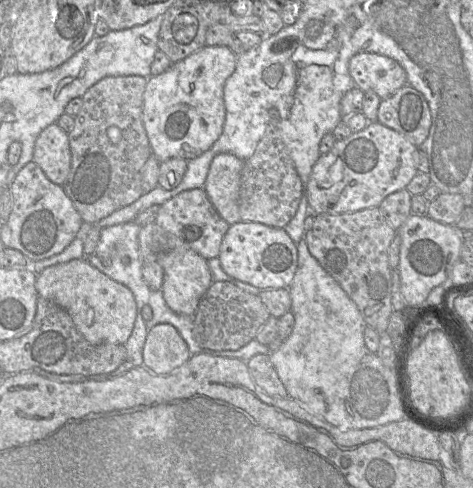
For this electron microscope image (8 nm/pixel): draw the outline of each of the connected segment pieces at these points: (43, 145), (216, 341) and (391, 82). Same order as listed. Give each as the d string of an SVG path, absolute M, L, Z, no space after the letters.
M57 123L47 126L36 139L32 161L51 182L63 185L71 169L68 133Z
M213 281L193 316L193 335L201 348L238 350L255 339L270 316L258 295L246 292L228 281Z
M375 53L352 56L348 70L357 88L372 90L381 99L407 84L406 72L395 60Z

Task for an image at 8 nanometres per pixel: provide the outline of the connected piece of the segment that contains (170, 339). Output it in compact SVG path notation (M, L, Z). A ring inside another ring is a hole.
M161 323L147 334L143 366L156 374L166 374L183 365L191 355L177 329L169 323Z

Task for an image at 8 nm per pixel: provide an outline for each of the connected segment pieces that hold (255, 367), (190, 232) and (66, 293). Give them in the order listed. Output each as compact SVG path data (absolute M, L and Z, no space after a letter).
M258 354L247 361L249 372L257 387L272 397L288 397L281 382L270 354Z
M204 188L182 191L160 205L153 221L141 226L138 234L142 275L152 290L161 290L164 279L159 254L173 249L192 249L205 259L219 256L228 224L215 210Z
M74 259L47 267L37 274L35 287L39 297L64 308L77 329L93 345L125 344L136 320L136 301L129 288L109 278L86 259Z

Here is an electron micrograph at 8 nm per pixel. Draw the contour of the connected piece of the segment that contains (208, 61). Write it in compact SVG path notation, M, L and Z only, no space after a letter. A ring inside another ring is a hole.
M204 46L200 50L187 56L185 59L172 63L169 69L165 72L148 77L146 88L144 91L143 98L143 123L146 130L146 134L152 149L152 155L154 155L159 162L164 162L171 158L183 158L186 160L193 159L203 152L208 150L214 142L219 138L222 133L224 122L225 122L225 104L224 104L224 85L226 80L232 75L236 69L237 55L228 46ZM187 144L191 146L191 151L184 151L183 145Z

